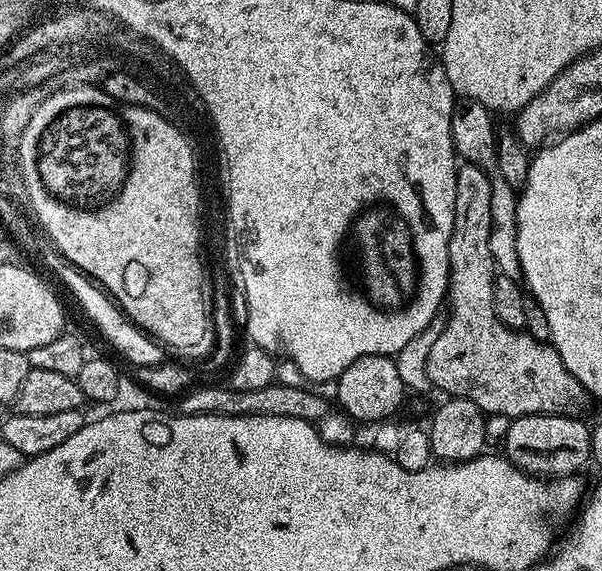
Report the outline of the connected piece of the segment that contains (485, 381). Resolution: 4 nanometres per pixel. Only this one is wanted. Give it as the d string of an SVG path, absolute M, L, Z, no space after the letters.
M463 164L458 167L457 170L457 204L453 208L453 236L449 236L449 268L451 269L451 275L447 281L447 297L445 299L446 305L451 305L451 312L446 315L447 323L445 324L445 330L441 336L437 339L437 344L433 345L432 351L429 352L427 370L428 380L430 385L436 390L444 390L444 395L453 398L464 398L465 400L471 400L474 404L477 404L478 408L483 410L485 415L488 414L504 414L510 418L524 418L526 414L565 414L568 416L574 415L579 412L579 409L583 406L583 398L585 399L585 391L576 380L575 377L569 372L569 368L565 368L565 364L561 360L561 356L555 351L555 347L546 343L538 342L533 336L527 334L523 330L511 330L505 324L501 324L501 320L497 320L497 312L493 312L493 284L497 277L497 271L493 255L489 248L490 238L490 192L491 192L491 180L492 175L488 173L486 169L479 166L470 164Z

